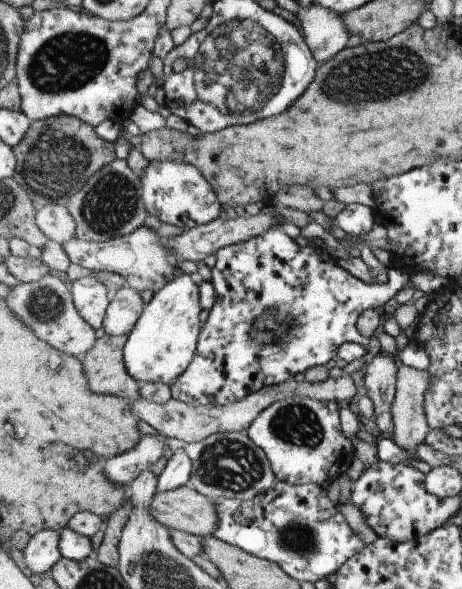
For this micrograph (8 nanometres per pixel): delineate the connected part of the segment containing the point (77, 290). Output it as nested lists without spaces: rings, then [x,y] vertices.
[[[93,274],[70,283],[73,299],[81,315],[95,329],[103,328],[105,316],[111,301],[107,286]]]

